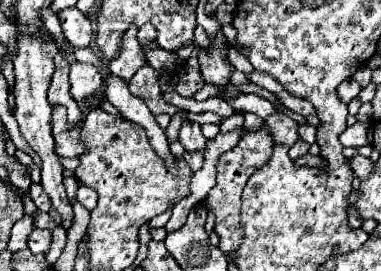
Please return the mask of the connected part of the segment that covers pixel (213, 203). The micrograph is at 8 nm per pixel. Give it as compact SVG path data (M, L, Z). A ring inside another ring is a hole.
M265 128L257 132L247 132L239 144L227 152L223 152L217 160L217 184L209 190L207 198L203 200L203 206L207 210L213 210L215 214L215 226L213 230L219 236L219 250L221 252L231 252L237 250L243 242L243 226L241 226L241 192L249 180L249 176L261 168L273 152L273 140Z

